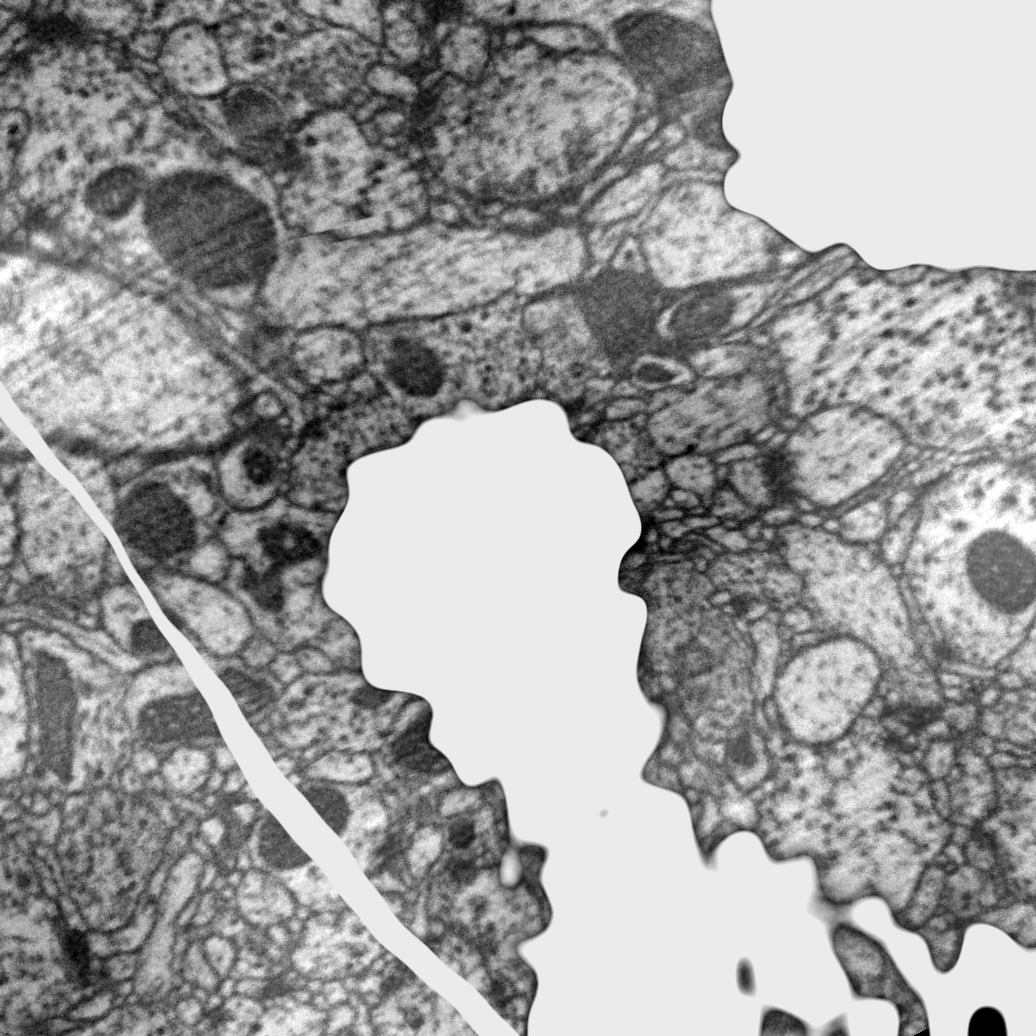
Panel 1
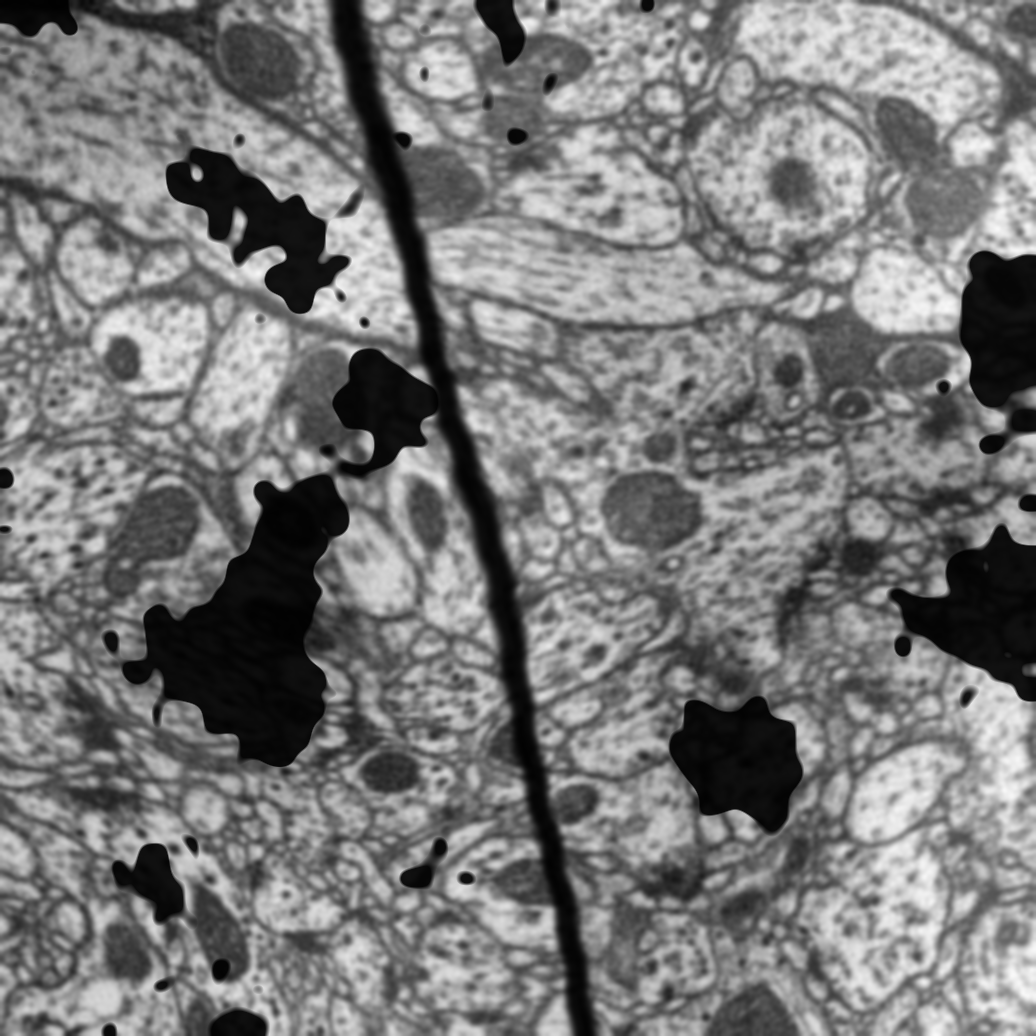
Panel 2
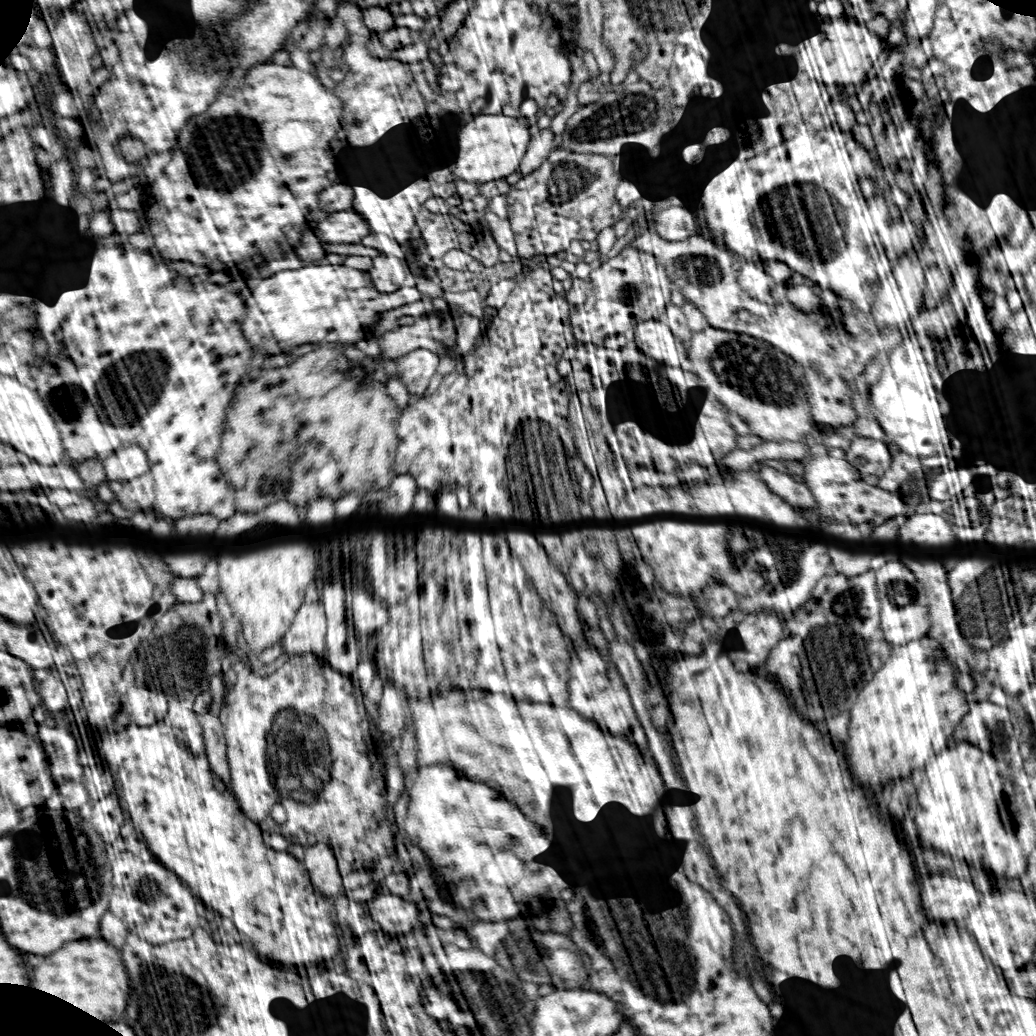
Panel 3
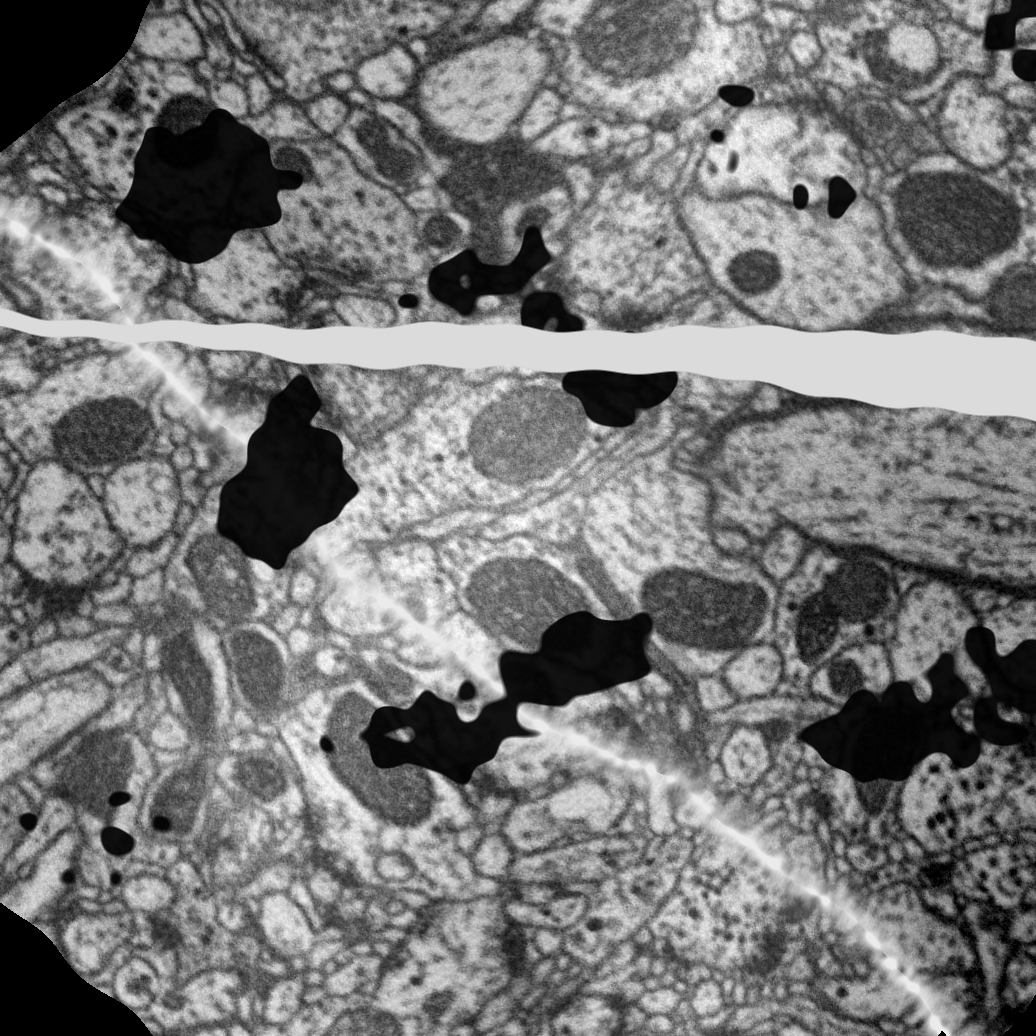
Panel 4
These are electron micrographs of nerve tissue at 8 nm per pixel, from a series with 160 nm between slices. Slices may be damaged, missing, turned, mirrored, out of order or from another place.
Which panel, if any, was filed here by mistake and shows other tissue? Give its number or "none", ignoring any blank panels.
none

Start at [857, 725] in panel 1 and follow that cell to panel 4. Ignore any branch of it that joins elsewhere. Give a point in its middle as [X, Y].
[62, 535]

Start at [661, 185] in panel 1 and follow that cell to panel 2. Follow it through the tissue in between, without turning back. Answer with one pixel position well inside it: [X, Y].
[838, 264]

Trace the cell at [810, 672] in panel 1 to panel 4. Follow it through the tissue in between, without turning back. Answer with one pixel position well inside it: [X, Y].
[141, 496]

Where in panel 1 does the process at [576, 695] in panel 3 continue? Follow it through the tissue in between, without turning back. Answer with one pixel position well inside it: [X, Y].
[332, 353]

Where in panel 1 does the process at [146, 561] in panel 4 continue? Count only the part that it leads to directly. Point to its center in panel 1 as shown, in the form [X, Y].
[764, 633]

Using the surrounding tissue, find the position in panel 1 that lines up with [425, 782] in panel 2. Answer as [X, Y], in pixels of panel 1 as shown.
[355, 820]

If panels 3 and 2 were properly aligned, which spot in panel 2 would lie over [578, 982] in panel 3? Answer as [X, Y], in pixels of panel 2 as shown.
[444, 116]

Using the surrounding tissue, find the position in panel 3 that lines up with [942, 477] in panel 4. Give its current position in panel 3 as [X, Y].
[778, 820]

